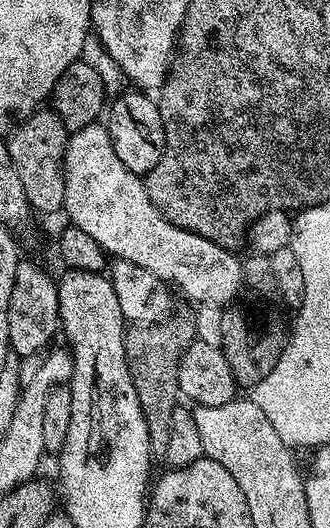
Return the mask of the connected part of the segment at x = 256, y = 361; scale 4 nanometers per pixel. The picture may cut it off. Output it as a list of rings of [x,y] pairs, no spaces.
[[[253,299],[257,301],[234,300],[224,306],[222,311],[223,339],[220,350],[227,359],[231,367],[231,375],[237,380],[238,386],[242,390],[252,390],[253,386],[263,383],[263,378],[275,368],[275,363],[279,363],[279,355],[285,349],[287,340],[287,325],[281,322],[281,317],[269,306],[270,302],[265,299]]]

